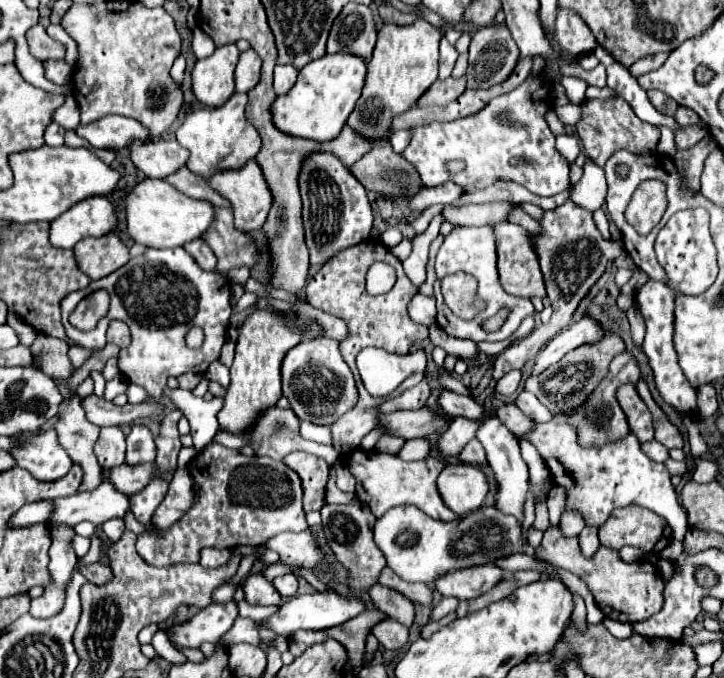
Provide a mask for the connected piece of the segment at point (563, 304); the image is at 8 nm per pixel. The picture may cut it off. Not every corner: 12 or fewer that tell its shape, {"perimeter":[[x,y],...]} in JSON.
{"perimeter":[[546,211],[536,253],[550,323],[498,355],[494,381],[535,359],[622,253],[592,213]]}

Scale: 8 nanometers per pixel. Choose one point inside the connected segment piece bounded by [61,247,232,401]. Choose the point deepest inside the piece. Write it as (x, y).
(161, 294)

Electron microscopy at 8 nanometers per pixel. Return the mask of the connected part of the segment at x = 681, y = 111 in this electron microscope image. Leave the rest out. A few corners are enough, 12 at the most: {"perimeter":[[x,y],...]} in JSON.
{"perimeter":[[679,107],[675,119],[680,126],[698,125],[694,111]]}

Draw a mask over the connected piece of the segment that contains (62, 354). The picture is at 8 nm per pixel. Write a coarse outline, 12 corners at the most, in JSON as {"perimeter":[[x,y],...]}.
{"perimeter":[[38,333],[40,371],[66,383],[76,371],[62,339]]}

